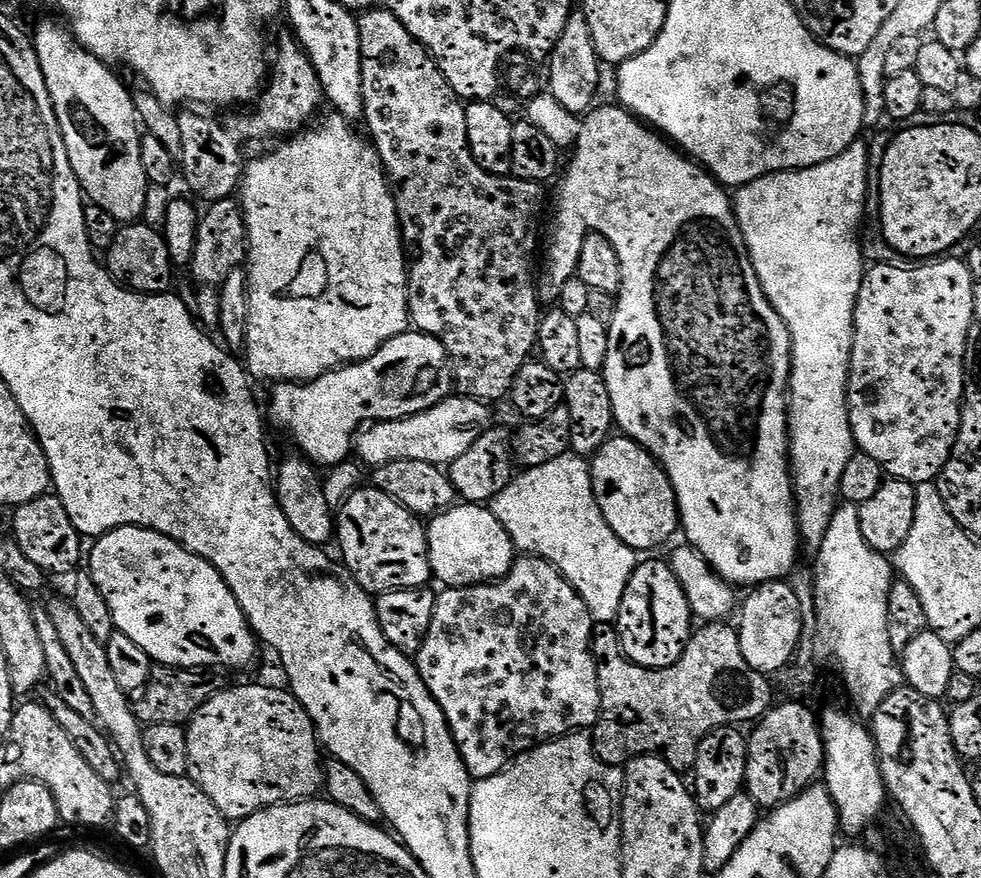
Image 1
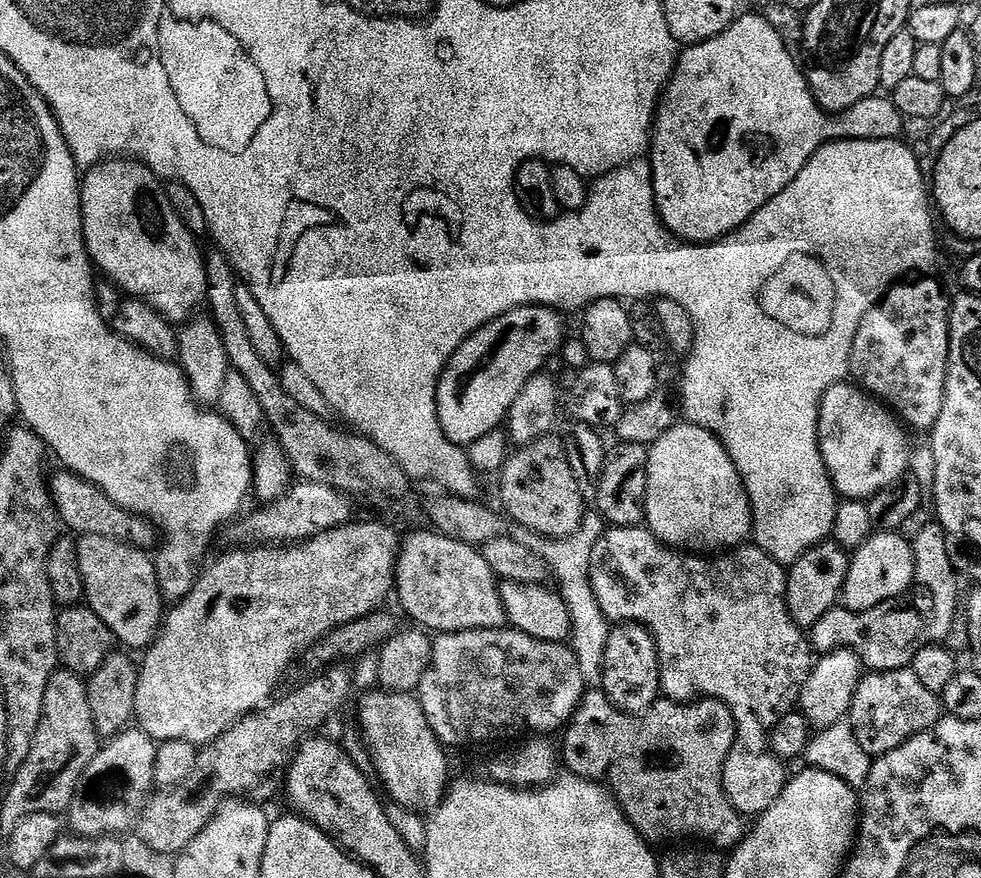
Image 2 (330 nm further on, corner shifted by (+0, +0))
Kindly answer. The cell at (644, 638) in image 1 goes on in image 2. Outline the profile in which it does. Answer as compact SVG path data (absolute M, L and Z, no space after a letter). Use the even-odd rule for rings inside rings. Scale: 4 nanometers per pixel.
M616 624L611 629L606 642L604 658L604 683L602 691L608 695L614 707L621 712L629 712L632 716L641 716L643 712L649 712L661 699L660 690L660 652L656 649L656 639L652 633L642 624Z

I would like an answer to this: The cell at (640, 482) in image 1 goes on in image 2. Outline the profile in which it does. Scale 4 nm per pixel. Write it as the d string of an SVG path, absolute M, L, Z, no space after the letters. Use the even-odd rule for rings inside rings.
M677 422L648 448L648 489L644 519L649 532L663 544L688 554L720 554L749 543L752 536L752 503L730 454L710 430L697 424Z

